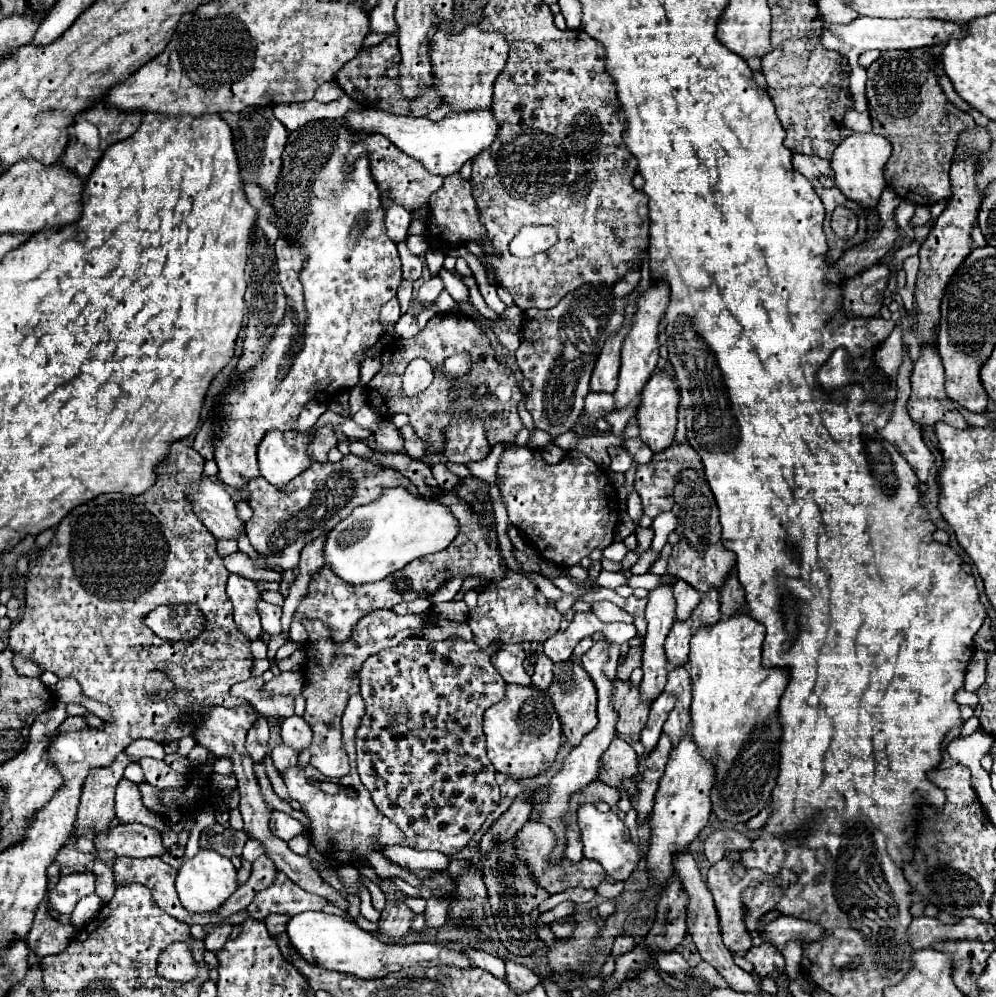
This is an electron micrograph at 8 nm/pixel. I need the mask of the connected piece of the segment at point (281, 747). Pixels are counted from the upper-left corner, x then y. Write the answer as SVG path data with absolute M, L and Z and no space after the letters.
M277 744L271 750L271 760L273 760L273 766L279 774L283 774L287 768L297 766L297 756L299 754L295 750L289 750L289 746L285 746L285 744Z

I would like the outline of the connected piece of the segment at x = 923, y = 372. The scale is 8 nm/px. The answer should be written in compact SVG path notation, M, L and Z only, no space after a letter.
M921 346L921 356L913 366L913 374L911 374L911 398L909 398L909 414L913 418L913 422L919 428L933 428L937 422L945 422L951 424L959 430L969 428L969 424L965 422L965 418L961 416L961 412L953 406L953 400L949 400L949 396L945 394L945 376L943 376L943 366L941 366L941 358L937 358L937 348L935 346Z

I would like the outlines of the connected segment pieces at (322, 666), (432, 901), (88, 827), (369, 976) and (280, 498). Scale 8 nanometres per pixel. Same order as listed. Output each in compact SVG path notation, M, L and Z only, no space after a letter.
M374 610L364 616L355 626L351 638L347 642L333 642L331 628L319 620L303 620L303 626L309 632L309 642L305 644L307 662L305 676L307 682L303 686L303 698L307 700L307 708L303 720L311 726L311 766L323 772L329 778L341 778L349 774L347 752L341 742L341 716L353 694L359 692L359 670L363 662L377 654L383 648L393 648L405 638L413 636L413 632L425 628L425 620L417 614L399 616L393 610Z
M421 886L421 894L423 894L425 902L427 902L427 908L425 908L427 926L433 926L433 928L443 926L447 922L447 904L449 902L445 898L435 898L431 894L431 890L427 890L423 886Z
M119 754L111 766L107 768L93 768L83 784L83 794L81 794L81 804L79 804L79 814L77 814L77 822L75 822L75 828L81 832L81 836L75 840L75 846L77 850L81 852L91 852L96 859L103 860L107 865L113 866L117 856L110 852L105 851L99 853L95 850L95 844L93 844L93 836L105 828L109 828L109 824L113 822L115 818L115 786L117 782L123 778L123 770L129 766L129 760L125 754Z
M305 912L297 914L291 918L287 924L287 934L295 950L311 964L317 964L325 970L335 970L343 974L351 974L355 978L363 980L373 980L373 978L383 978L387 974L399 972L403 968L411 966L455 966L455 968L471 968L475 966L465 952L449 948L449 946L439 946L431 942L415 942L415 944L395 944L395 942L383 942L371 932L361 930L353 920L333 916L333 914L323 914L323 912Z
M353 454L345 456L337 464L313 462L313 466L309 466L287 486L287 492L279 492L265 478L257 478L247 486L249 506L253 508L253 518L245 524L247 536L251 546L267 560L267 564L291 570L299 564L299 554L305 544L333 530L353 512L353 508L373 502L383 488L393 486L405 486L409 492L417 494L417 488L401 476L401 472L375 466Z

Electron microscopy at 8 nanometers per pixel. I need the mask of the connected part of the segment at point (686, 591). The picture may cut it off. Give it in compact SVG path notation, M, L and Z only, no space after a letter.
M677 580L673 586L673 596L677 602L677 620L685 622L685 618L689 618L691 612L699 606L701 594L697 590L693 590L693 586Z

